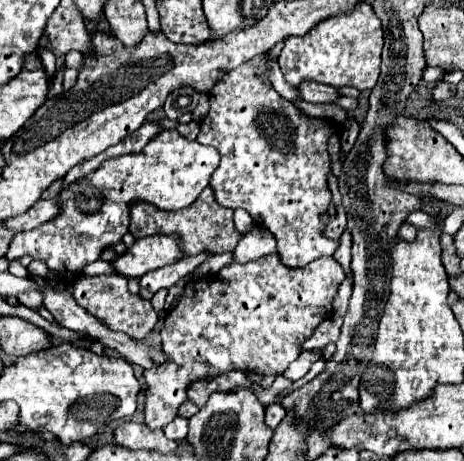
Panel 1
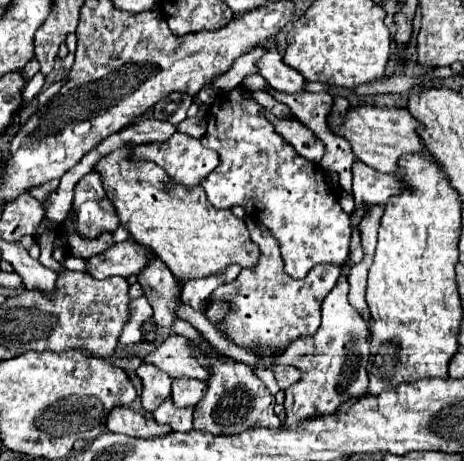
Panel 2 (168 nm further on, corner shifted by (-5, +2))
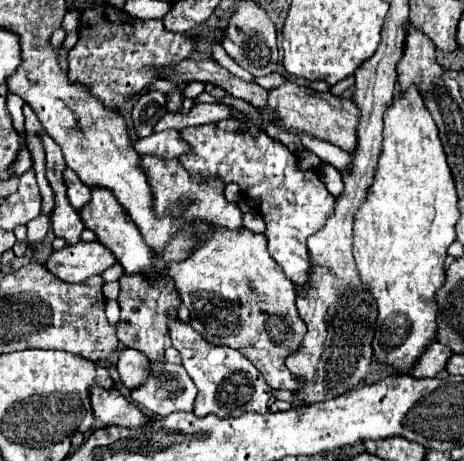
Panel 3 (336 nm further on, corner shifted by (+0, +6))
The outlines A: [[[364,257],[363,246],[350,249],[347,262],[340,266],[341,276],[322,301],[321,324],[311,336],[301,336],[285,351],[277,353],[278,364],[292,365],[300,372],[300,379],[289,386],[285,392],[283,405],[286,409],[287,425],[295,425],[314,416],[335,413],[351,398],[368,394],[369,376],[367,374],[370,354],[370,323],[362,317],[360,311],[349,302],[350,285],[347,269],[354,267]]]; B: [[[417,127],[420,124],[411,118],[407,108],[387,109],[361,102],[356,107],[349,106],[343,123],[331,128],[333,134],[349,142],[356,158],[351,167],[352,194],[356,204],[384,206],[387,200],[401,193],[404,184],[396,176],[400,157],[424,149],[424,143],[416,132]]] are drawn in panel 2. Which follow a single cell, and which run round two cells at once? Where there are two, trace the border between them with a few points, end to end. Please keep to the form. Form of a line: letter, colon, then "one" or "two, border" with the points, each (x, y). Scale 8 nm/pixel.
A: one
B: two, border (356, 160), (358, 159), (381, 172), (395, 174)

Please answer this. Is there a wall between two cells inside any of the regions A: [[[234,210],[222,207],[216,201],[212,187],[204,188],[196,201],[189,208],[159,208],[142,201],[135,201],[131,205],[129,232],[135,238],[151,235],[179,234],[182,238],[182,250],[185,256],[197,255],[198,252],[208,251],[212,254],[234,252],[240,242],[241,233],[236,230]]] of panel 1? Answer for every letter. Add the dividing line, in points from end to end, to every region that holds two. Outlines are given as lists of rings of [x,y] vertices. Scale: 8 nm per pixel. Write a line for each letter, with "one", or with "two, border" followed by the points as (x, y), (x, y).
A: one

